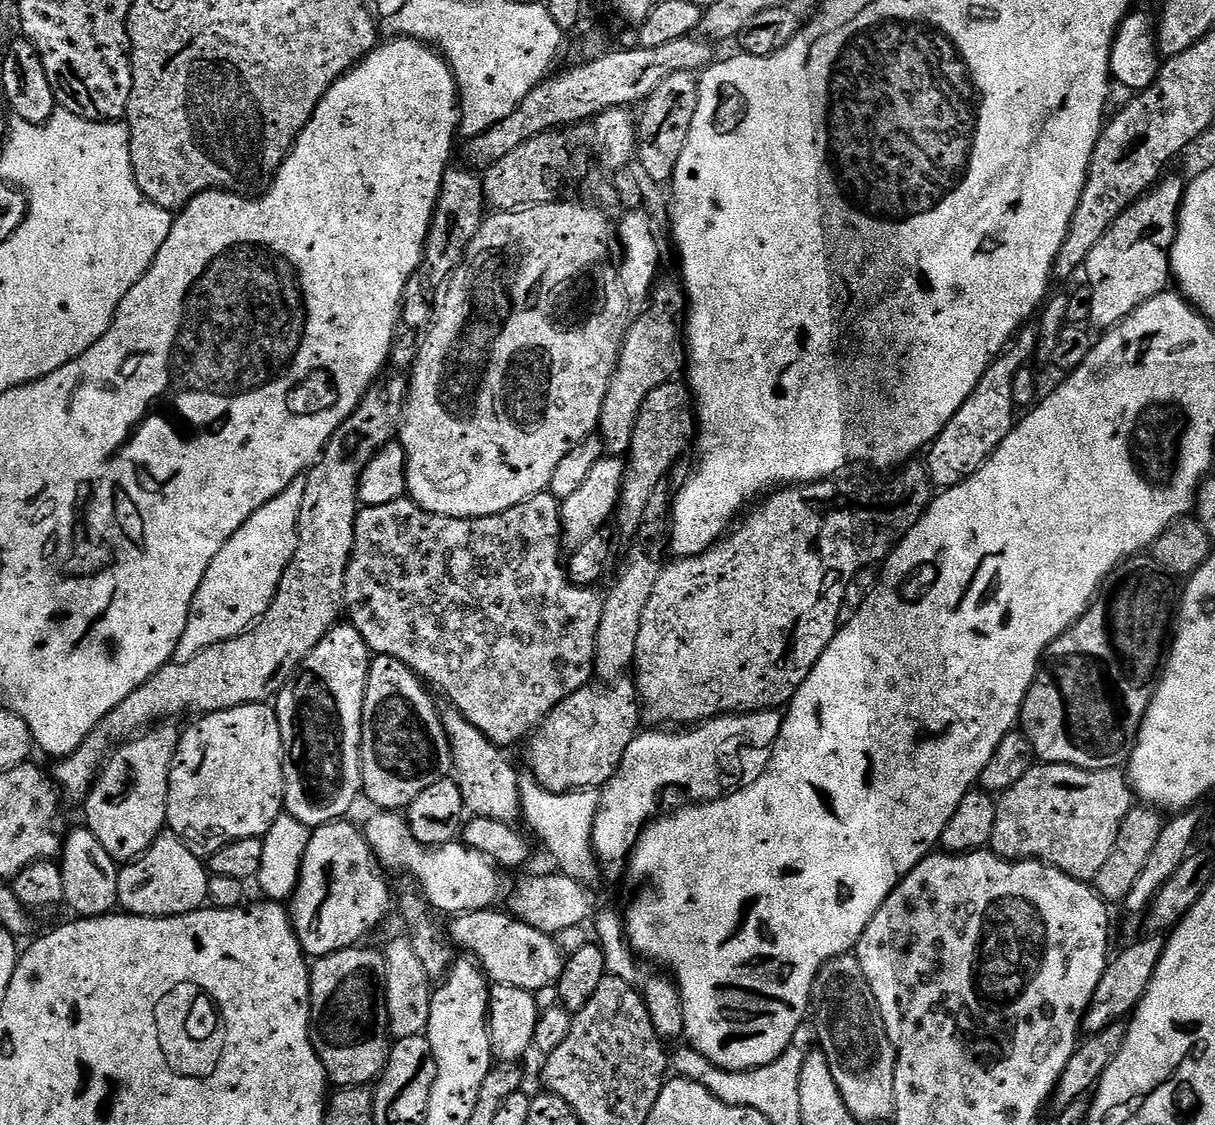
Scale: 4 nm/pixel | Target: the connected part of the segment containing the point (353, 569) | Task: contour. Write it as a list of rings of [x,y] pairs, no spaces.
[[[545,490],[502,514],[469,520],[430,514],[419,508],[410,498],[386,502],[386,506],[361,507],[356,513],[352,557],[344,579],[344,608],[347,619],[358,630],[358,634],[362,634],[369,653],[398,658],[433,689],[441,688],[445,698],[448,699],[447,703],[461,712],[466,722],[470,722],[470,726],[478,726],[478,730],[482,730],[482,734],[486,734],[490,742],[501,746],[516,744],[519,740],[520,743],[527,741],[541,722],[563,700],[570,698],[570,694],[585,687],[593,679],[596,670],[596,639],[598,622],[602,622],[604,601],[601,593],[596,593],[595,587],[580,588],[572,583],[562,563],[562,556],[560,560],[560,552],[562,553],[560,506],[561,501],[555,500],[552,493]]]

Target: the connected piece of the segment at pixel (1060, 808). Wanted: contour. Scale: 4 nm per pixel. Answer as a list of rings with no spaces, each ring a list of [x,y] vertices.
[[[1040,762],[1022,774],[1010,790],[999,793],[990,848],[1003,860],[1040,860],[1070,874],[1070,878],[1092,882],[1106,858],[1110,858],[1110,850],[1118,842],[1118,830],[1122,830],[1123,819],[1133,807],[1132,785],[1120,768],[1086,770],[1069,764]]]

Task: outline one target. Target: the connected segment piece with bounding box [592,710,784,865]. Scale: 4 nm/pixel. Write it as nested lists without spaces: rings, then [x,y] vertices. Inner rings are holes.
[[[776,710],[742,712],[716,716],[691,730],[641,731],[630,742],[620,769],[600,792],[600,809],[592,831],[592,850],[597,861],[607,865],[629,859],[637,836],[657,815],[660,795],[667,788],[688,788],[689,801],[707,802],[736,791],[745,781],[757,780],[766,770],[783,721],[783,715]]]

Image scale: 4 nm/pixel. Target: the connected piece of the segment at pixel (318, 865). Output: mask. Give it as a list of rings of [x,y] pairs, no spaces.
[[[347,819],[336,820],[315,829],[309,835],[306,854],[302,858],[300,877],[290,901],[290,915],[292,929],[296,931],[298,942],[308,958],[329,956],[338,950],[357,947],[363,941],[360,939],[370,935],[394,908],[394,892],[388,889],[389,877],[376,861],[363,831],[348,823]]]

